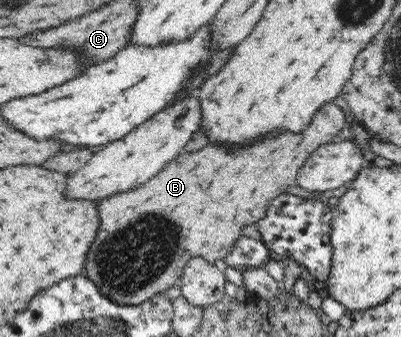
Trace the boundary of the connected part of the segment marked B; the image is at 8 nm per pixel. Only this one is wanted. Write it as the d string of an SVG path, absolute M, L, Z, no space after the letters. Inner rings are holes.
M328 102L318 111L318 115L314 115L314 119L312 119L312 123L308 125L308 129L302 131L302 133L298 133L298 135L294 135L294 133L282 133L280 137L266 139L266 141L262 141L262 143L254 143L252 147L244 147L244 149L236 149L236 151L228 151L228 149L222 149L222 147L214 147L214 145L210 147L210 145L208 145L208 147L204 147L204 149L200 149L200 151L180 153L176 158L170 161L166 167L163 167L162 171L159 171L140 187L99 200L96 207L98 209L98 217L100 217L100 227L98 227L96 239L94 239L94 243L92 243L90 251L88 251L86 265L84 265L88 279L98 286L98 291L102 296L106 296L106 298L110 299L114 304L118 306L135 306L151 298L153 295L163 294L168 291L175 284L176 277L184 270L186 262L193 257L204 258L204 260L211 264L216 263L222 265L225 257L233 248L233 245L238 243L240 237L244 237L244 229L253 223L262 221L262 219L266 217L266 213L268 213L270 203L279 195L286 194L289 187L297 185L299 169L305 164L310 154L321 145L336 140L337 134L341 129L344 129L345 126L347 126L347 123L344 118L344 113L336 105L332 104L332 102Z

